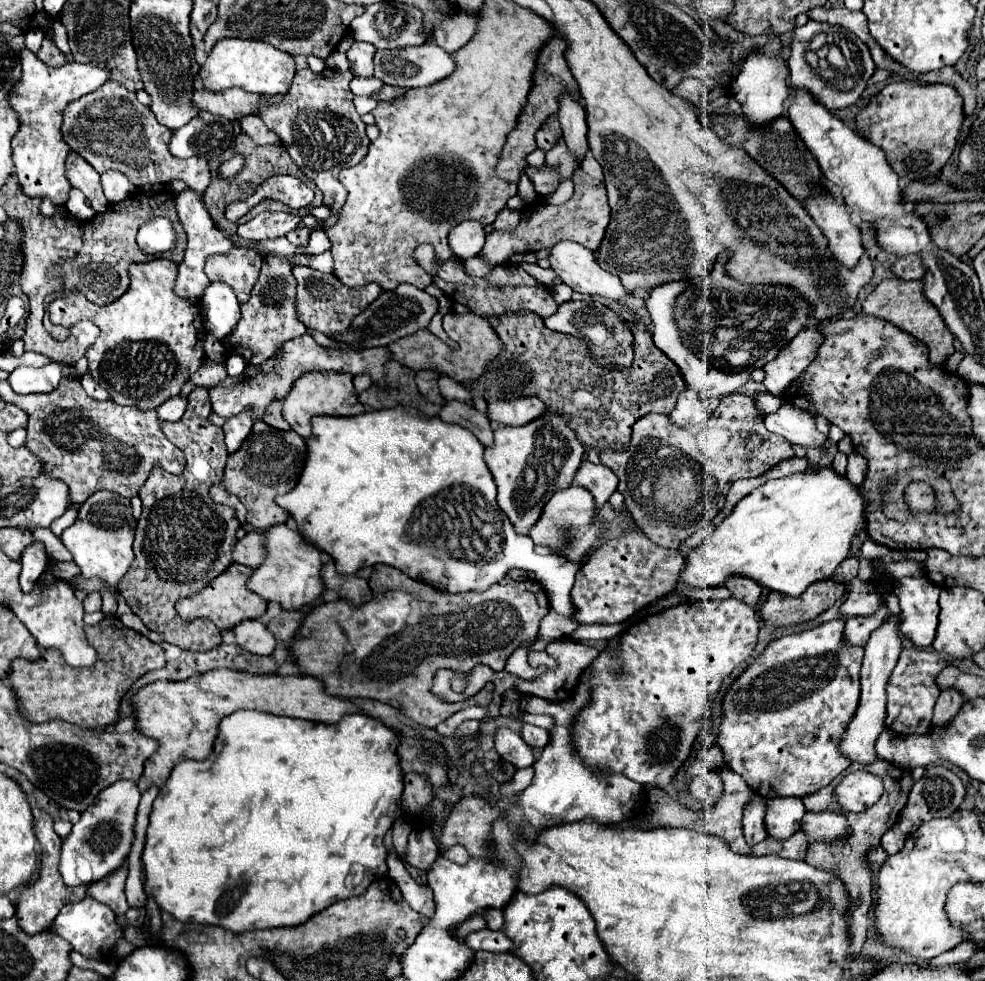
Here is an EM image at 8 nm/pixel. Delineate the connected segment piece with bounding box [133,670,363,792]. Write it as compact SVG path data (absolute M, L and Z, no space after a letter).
M211 670L185 682L153 682L133 696L137 710L137 728L159 742L159 750L147 760L139 788L145 792L151 784L163 786L171 768L179 760L205 760L215 746L219 722L237 710L263 710L277 716L303 718L311 722L337 724L345 714L361 714L363 710L351 700L325 692L321 680L313 676L277 676L249 674L235 670Z

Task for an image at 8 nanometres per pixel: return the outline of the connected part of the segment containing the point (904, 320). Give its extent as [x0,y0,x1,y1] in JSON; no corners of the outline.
[863,276,953,364]

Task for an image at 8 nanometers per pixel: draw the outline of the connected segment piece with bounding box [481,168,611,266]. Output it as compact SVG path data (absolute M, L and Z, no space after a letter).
M581 168L575 170L573 174L575 178L575 192L573 196L559 206L553 204L535 204L533 210L523 212L519 226L513 232L501 232L501 230L493 230L487 236L487 242L483 246L483 256L493 264L493 266L501 266L501 264L521 264L527 262L525 254L529 252L539 252L543 248L549 248L553 242L559 240L573 240L577 244L583 244L585 248L597 252L599 244L603 242L607 224L611 220L611 208L607 204L607 192L605 192L605 184L601 180L595 180L591 176L587 176L585 172L581 172Z

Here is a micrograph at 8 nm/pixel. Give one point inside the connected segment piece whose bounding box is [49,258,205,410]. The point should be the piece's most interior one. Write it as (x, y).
(149, 345)

